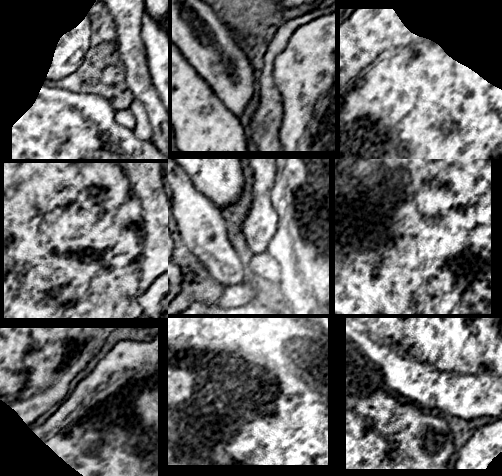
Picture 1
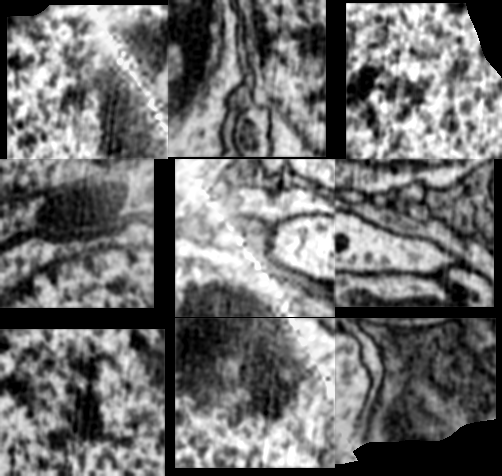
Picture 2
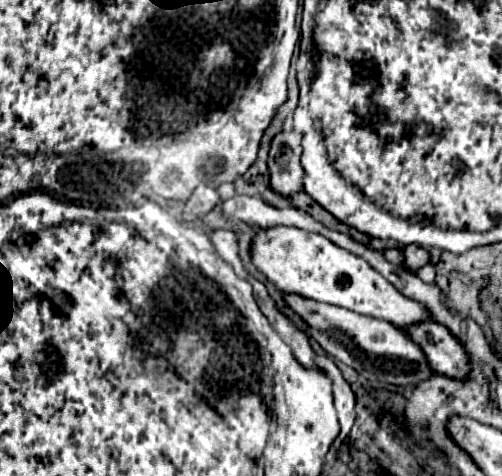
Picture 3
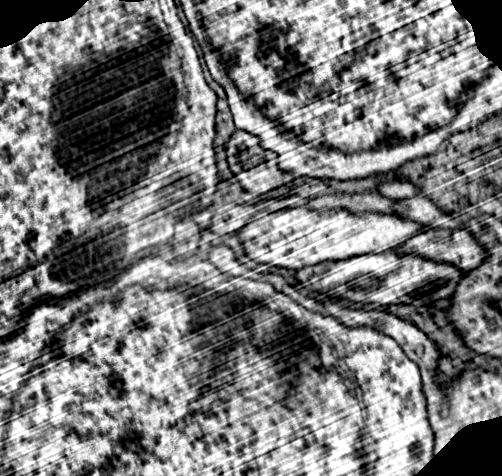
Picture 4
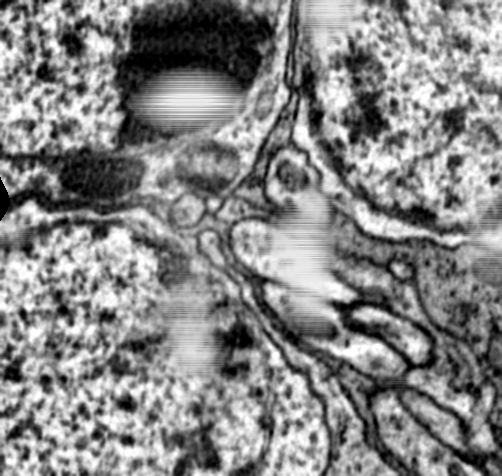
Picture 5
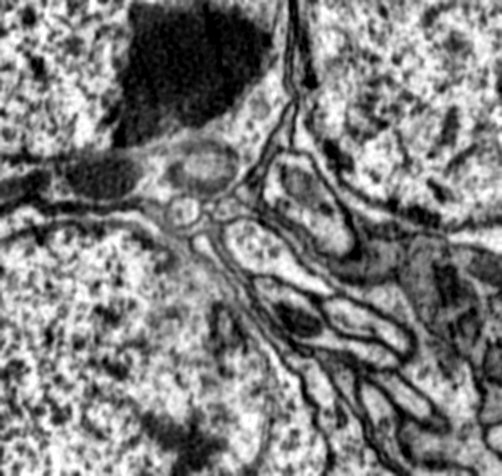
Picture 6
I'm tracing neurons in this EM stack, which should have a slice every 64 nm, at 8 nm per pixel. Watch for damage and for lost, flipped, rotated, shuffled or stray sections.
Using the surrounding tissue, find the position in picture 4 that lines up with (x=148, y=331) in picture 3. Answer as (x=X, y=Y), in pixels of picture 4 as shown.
(x=205, y=369)

